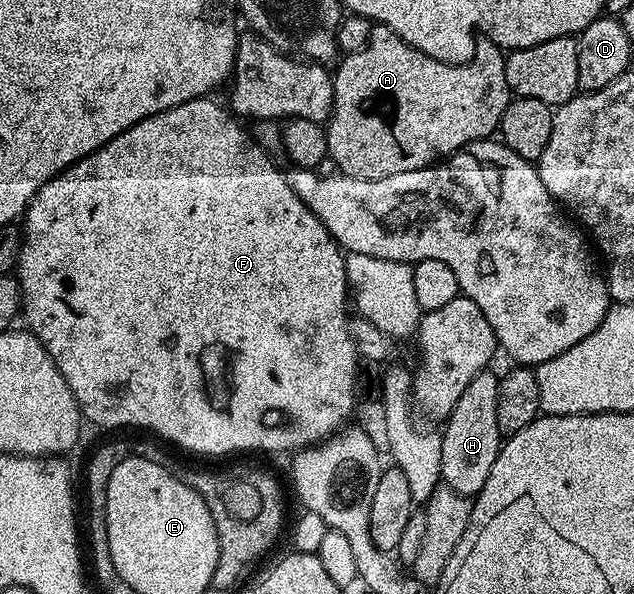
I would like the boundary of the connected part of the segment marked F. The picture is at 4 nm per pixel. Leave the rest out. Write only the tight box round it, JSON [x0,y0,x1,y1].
[17,96,361,453]

